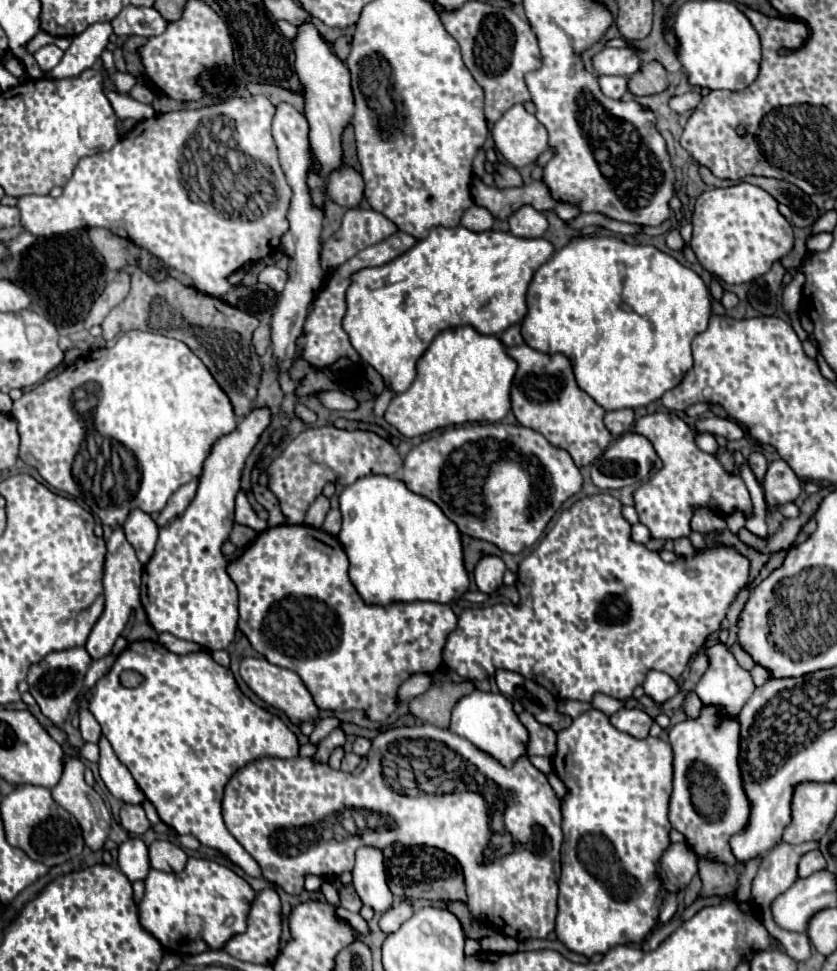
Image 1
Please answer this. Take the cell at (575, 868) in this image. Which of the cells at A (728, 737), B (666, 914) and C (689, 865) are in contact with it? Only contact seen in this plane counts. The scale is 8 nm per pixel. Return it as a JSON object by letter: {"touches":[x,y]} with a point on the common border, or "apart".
{"A":{"touches":[672,785]},"B":{"touches":[660,906]},"C":{"touches":[658,869]}}

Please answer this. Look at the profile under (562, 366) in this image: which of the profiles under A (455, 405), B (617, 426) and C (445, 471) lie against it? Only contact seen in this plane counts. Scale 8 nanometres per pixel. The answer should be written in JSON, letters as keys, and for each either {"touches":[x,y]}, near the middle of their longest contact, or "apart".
{"A":{"touches":[513,376]},"B":{"touches":[607,427]},"C":{"touches":[551,443]}}

